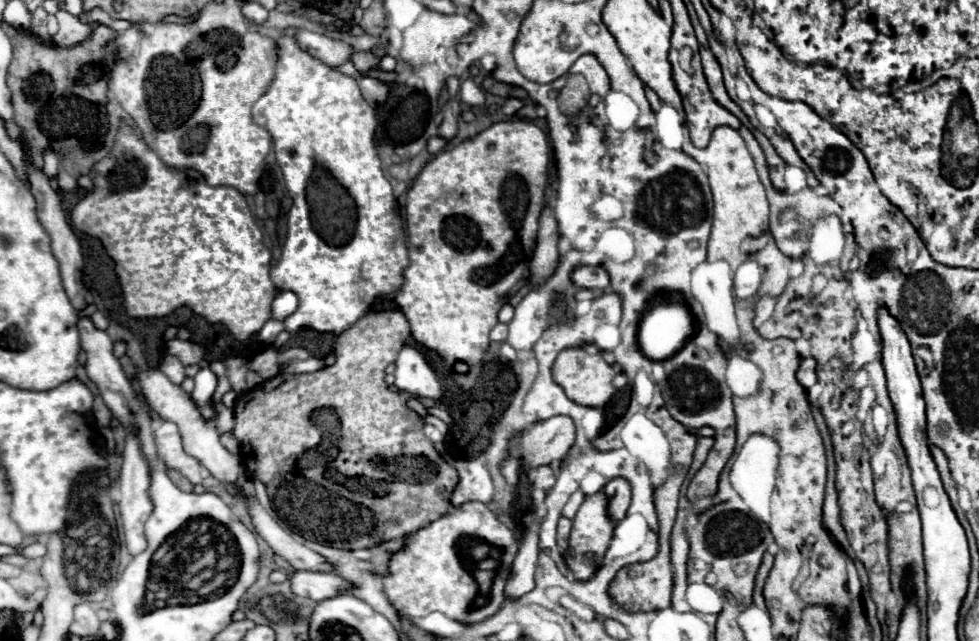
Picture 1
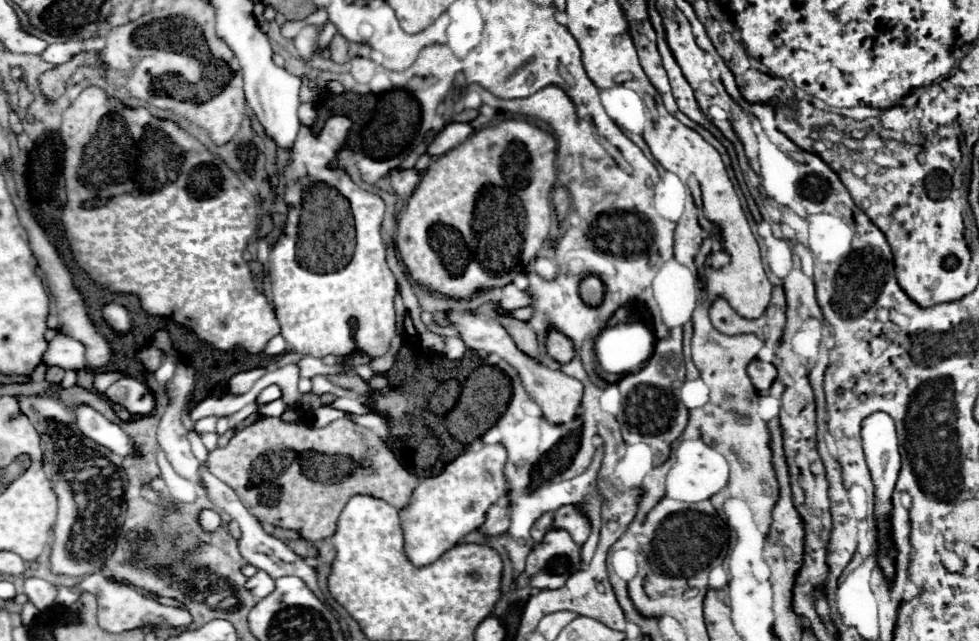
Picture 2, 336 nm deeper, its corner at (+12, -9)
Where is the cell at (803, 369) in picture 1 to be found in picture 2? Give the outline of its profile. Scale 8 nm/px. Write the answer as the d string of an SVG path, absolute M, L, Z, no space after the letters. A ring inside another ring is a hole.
M754 359L746 367L746 373L758 391L766 391L772 385L772 381L776 379L776 367L772 363L766 363L760 359Z

